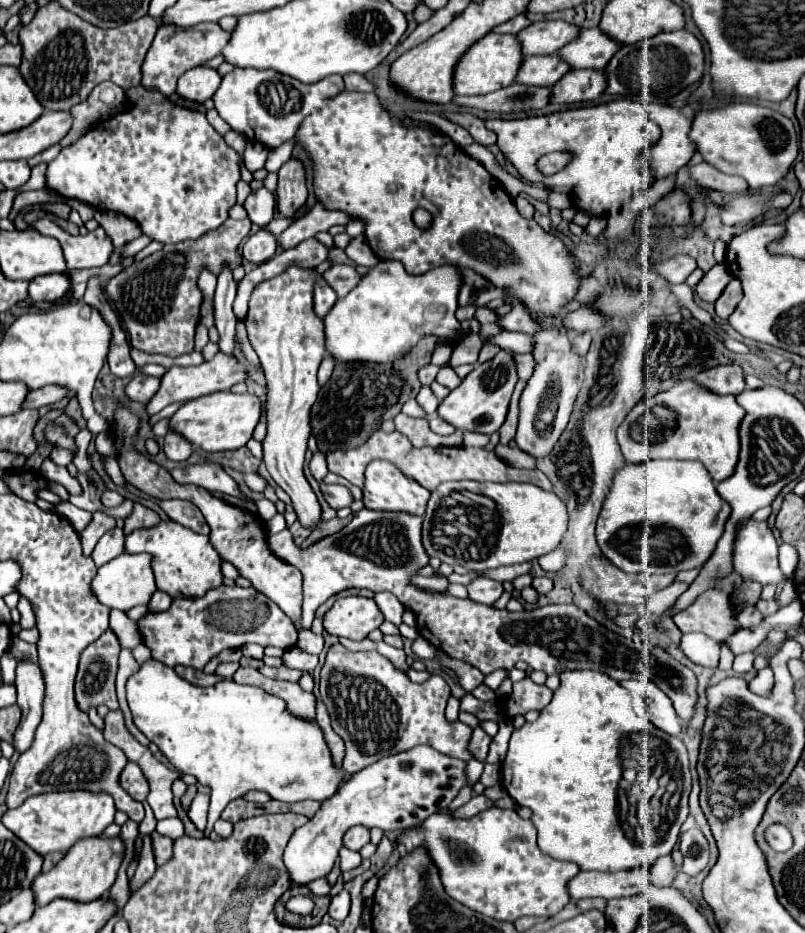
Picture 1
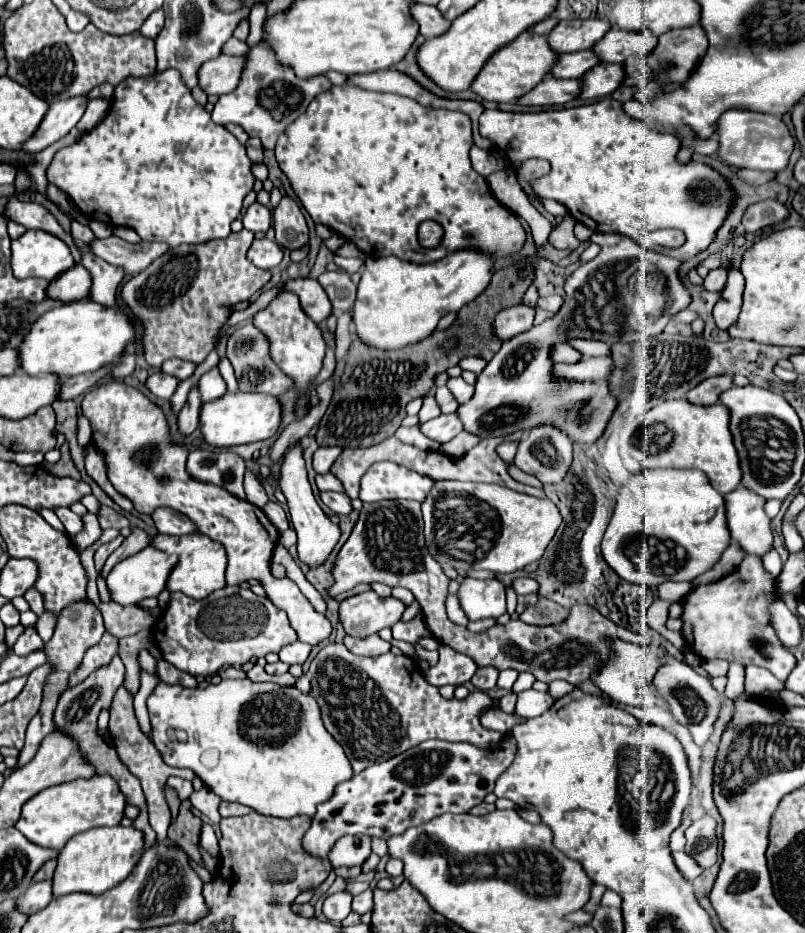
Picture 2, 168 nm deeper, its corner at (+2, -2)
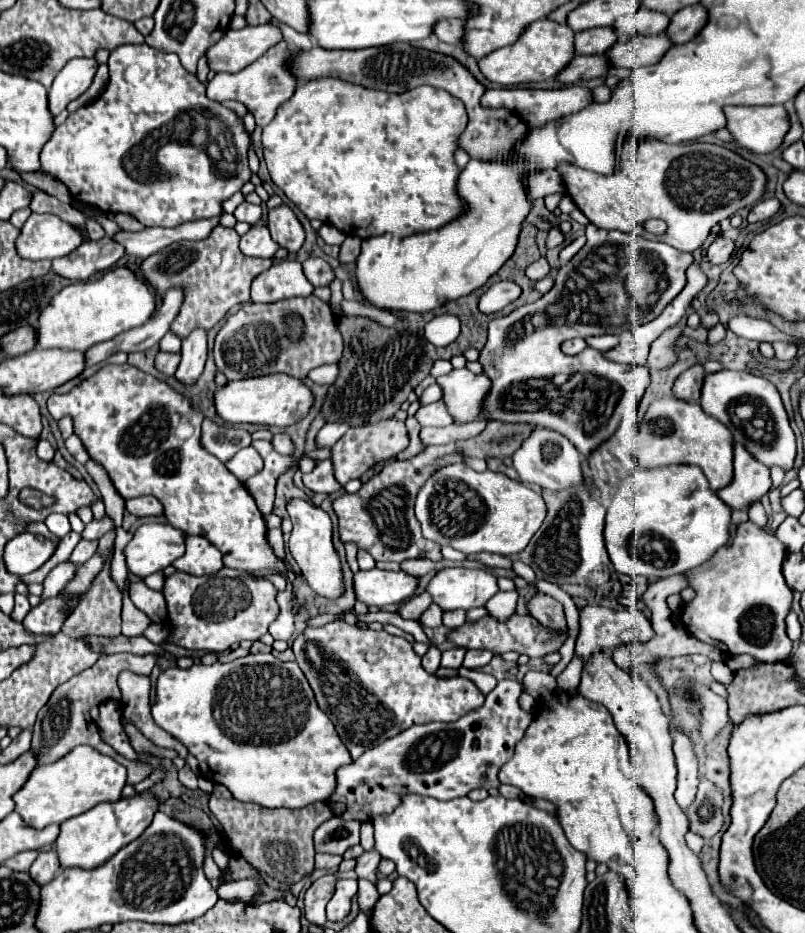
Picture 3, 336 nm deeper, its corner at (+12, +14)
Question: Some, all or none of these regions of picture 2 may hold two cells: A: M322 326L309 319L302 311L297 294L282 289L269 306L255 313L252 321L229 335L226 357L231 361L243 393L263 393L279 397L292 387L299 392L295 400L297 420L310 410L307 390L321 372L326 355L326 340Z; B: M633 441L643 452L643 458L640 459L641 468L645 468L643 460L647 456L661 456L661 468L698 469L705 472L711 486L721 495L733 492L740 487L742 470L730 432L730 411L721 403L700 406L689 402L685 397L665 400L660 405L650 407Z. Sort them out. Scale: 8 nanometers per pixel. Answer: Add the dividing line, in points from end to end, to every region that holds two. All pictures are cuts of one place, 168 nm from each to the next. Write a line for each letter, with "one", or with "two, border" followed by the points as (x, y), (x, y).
A: two, border (252, 321), (268, 342), (270, 358), (292, 381), (292, 386)
B: one

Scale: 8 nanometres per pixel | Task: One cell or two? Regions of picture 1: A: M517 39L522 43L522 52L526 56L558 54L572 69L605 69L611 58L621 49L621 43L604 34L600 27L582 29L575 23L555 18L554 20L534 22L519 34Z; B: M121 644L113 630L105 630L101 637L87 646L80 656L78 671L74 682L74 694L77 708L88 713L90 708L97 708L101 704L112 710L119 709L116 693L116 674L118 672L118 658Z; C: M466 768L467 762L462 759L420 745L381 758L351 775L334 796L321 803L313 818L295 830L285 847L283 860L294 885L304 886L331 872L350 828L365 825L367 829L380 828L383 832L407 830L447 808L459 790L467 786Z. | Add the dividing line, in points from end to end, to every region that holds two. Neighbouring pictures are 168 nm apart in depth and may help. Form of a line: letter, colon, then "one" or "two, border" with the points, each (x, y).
A: two, border (582, 29), (577, 37), (566, 44), (558, 53)
B: one
C: one

